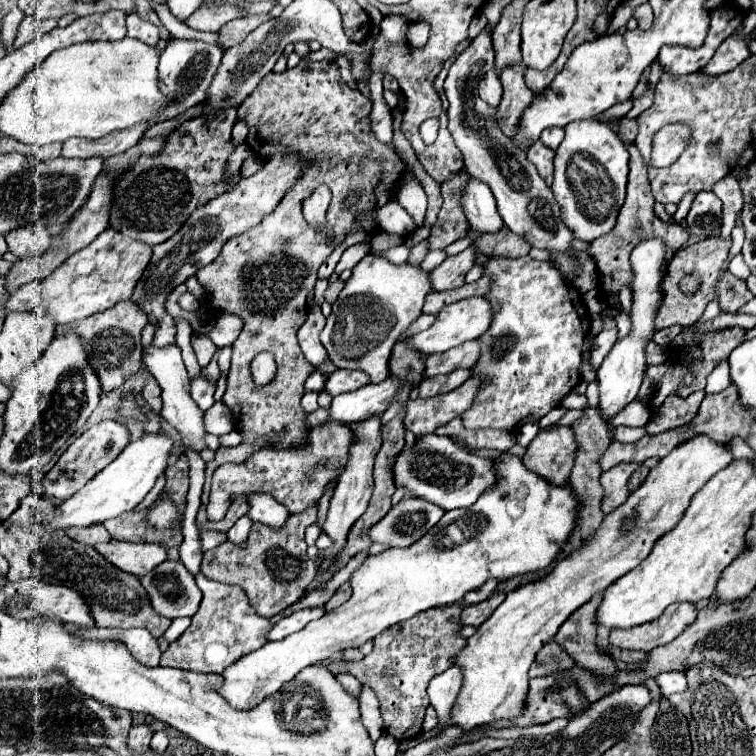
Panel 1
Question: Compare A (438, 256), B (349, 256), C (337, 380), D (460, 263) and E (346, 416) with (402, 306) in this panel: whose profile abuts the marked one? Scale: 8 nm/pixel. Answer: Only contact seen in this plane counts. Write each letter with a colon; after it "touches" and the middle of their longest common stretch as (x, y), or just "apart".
A: touches (422, 270)
B: touches (361, 259)
C: touches (358, 369)
D: touches (429, 282)
E: touches (380, 381)

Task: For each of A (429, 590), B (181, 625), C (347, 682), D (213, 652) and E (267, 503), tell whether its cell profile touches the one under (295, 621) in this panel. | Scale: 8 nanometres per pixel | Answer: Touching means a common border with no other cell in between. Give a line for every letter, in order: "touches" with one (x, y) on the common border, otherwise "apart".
A: touches (297, 631)
B: apart
C: apart
D: touches (266, 633)
E: apart

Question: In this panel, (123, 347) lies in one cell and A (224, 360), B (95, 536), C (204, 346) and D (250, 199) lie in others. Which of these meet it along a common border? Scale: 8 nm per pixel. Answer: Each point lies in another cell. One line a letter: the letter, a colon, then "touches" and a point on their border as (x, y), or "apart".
A: apart
B: apart
C: apart
D: touches (139, 307)

